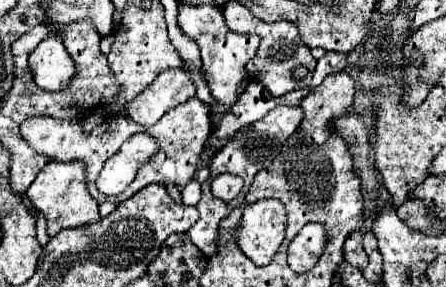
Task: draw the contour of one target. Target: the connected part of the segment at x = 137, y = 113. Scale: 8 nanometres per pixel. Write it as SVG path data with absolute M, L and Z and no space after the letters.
M184 68L168 70L168 74L160 74L160 78L156 78L156 82L152 82L144 94L140 94L140 98L132 100L132 106L128 106L126 114L130 114L136 124L152 126L168 108L178 106L194 94L196 88L184 74Z

